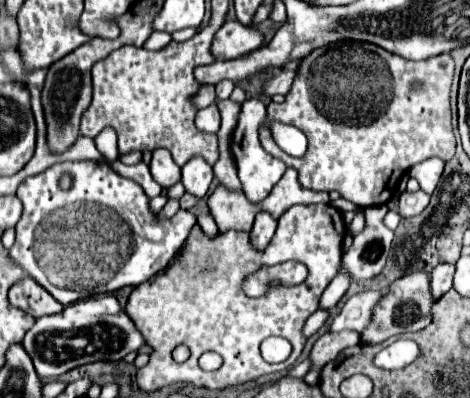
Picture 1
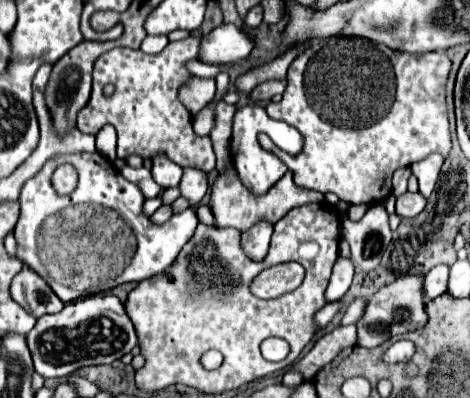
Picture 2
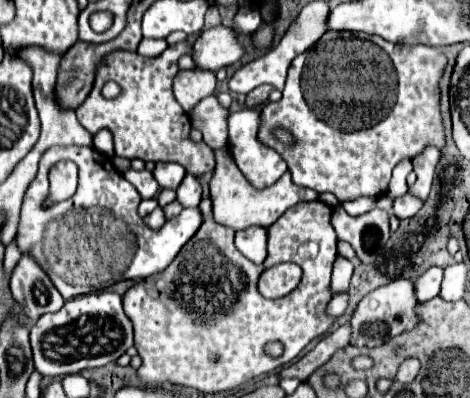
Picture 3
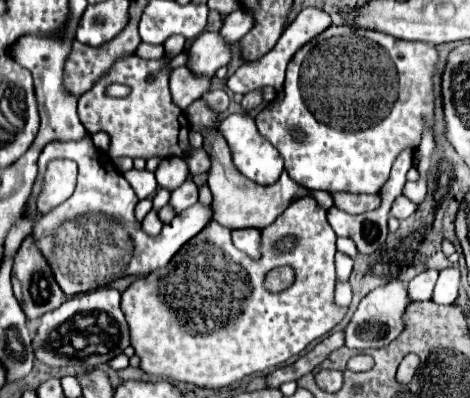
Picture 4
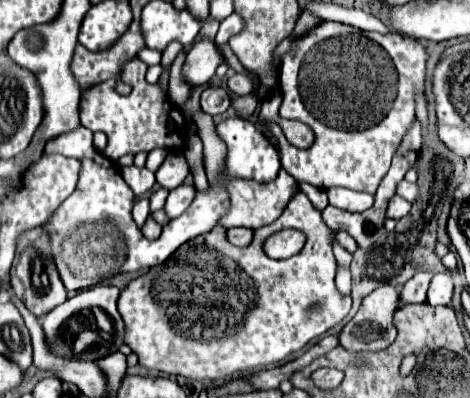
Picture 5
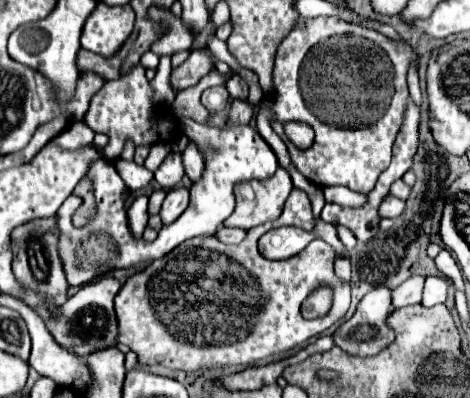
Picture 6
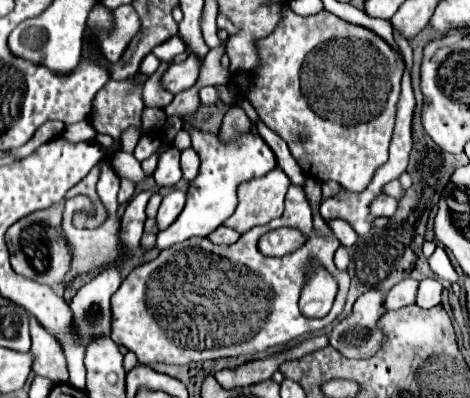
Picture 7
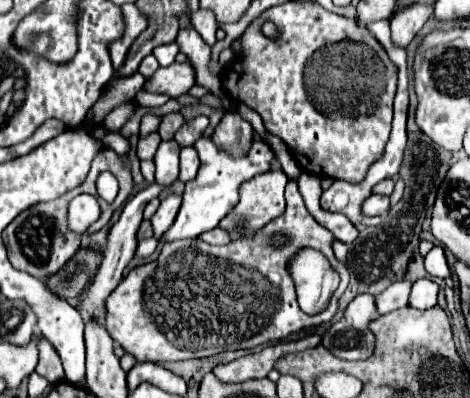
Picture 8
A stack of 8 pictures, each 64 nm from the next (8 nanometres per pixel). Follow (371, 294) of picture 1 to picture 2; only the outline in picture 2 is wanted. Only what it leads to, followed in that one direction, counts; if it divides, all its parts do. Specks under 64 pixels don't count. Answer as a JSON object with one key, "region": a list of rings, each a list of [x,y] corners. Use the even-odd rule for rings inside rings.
{"region":[[[368,296],[354,298],[354,300],[348,304],[348,308],[346,308],[346,312],[344,312],[342,320],[340,320],[340,326],[348,326],[348,324],[356,326],[358,320],[360,320],[360,316],[364,316],[364,308],[368,306],[368,300],[370,300]]]}

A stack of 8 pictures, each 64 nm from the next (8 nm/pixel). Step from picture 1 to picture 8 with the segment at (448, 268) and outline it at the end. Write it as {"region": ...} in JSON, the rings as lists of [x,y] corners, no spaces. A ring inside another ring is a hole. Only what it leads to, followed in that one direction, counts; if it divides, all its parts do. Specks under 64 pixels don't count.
{"region":[[[400,280],[400,282],[392,284],[386,292],[382,292],[380,296],[376,296],[378,314],[388,314],[392,310],[408,306],[410,290],[412,290],[412,282],[410,280]]]}

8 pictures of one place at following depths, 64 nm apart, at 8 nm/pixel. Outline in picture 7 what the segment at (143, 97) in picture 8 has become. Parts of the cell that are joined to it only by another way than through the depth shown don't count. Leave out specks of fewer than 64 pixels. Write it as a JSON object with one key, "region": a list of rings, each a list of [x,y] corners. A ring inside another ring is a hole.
{"region":[[[160,64],[160,68],[146,80],[144,84],[144,104],[146,106],[154,106],[154,108],[164,108],[168,105],[174,94],[162,88],[162,76],[168,70],[170,64]]]}

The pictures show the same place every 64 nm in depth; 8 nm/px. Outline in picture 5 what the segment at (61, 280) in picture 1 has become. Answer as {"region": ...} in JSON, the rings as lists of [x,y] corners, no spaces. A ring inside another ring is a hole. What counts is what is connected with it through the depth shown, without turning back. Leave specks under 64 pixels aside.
{"region":[[[80,126],[78,130],[58,136],[46,144],[44,154],[62,154],[70,158],[78,158],[82,164],[80,180],[72,196],[42,224],[42,228],[52,234],[52,256],[60,274],[60,280],[68,292],[78,292],[92,288],[108,276],[118,272],[138,272],[154,268],[156,264],[164,264],[184,242],[196,238],[202,232],[208,232],[218,224],[218,218],[228,208],[228,198],[208,198],[208,192],[196,192],[190,208],[178,218],[170,220],[162,230],[158,240],[148,240],[136,222],[132,220],[132,204],[134,196],[130,196],[130,186],[124,182],[118,166],[100,154],[92,144],[92,132]],[[94,158],[94,160],[92,160]],[[74,248],[74,250],[70,250]],[[112,254],[112,256],[108,256]],[[88,260],[88,262],[86,262]],[[96,266],[96,268],[86,268]],[[102,266],[102,268],[100,268]],[[110,266],[110,268],[108,268]]]}

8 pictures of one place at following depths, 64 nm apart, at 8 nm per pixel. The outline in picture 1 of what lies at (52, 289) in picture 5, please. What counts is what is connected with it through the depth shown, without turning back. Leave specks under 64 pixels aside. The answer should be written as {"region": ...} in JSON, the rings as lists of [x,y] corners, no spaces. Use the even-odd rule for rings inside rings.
{"region":[[[26,276],[22,282],[18,282],[10,288],[8,300],[14,308],[24,310],[24,312],[32,314],[34,318],[40,318],[40,316],[46,316],[46,314],[58,314],[58,312],[64,310],[64,306],[60,302],[56,302],[30,276]]]}

